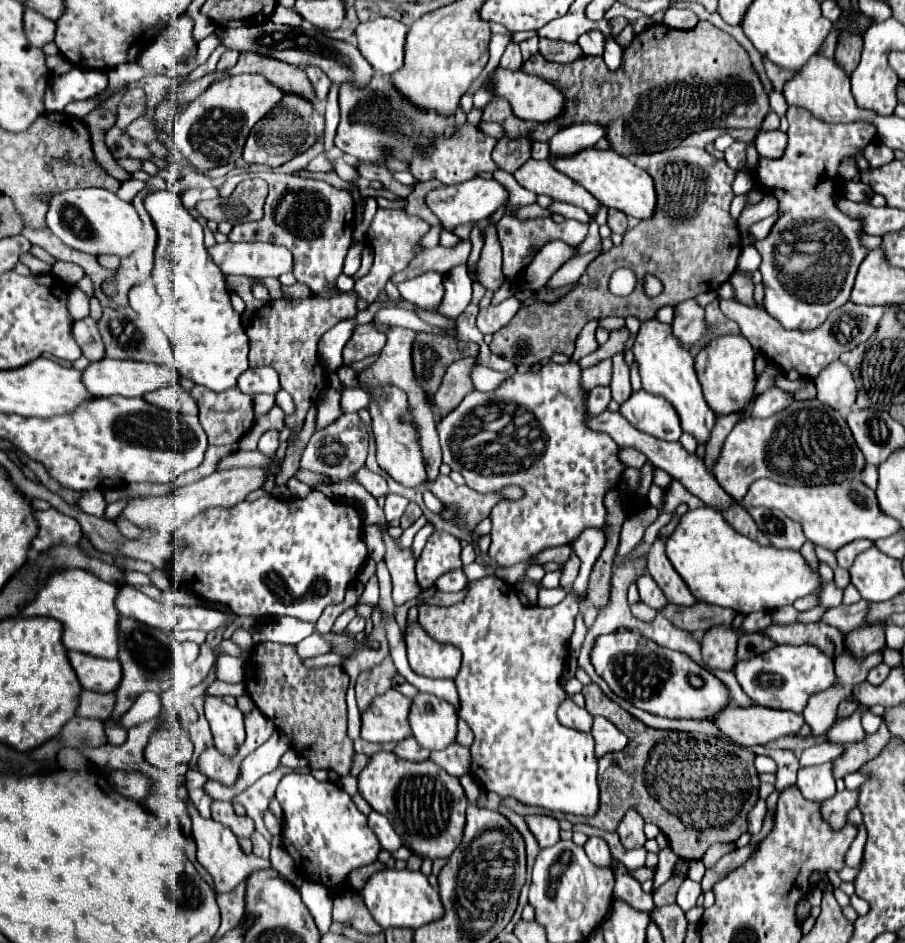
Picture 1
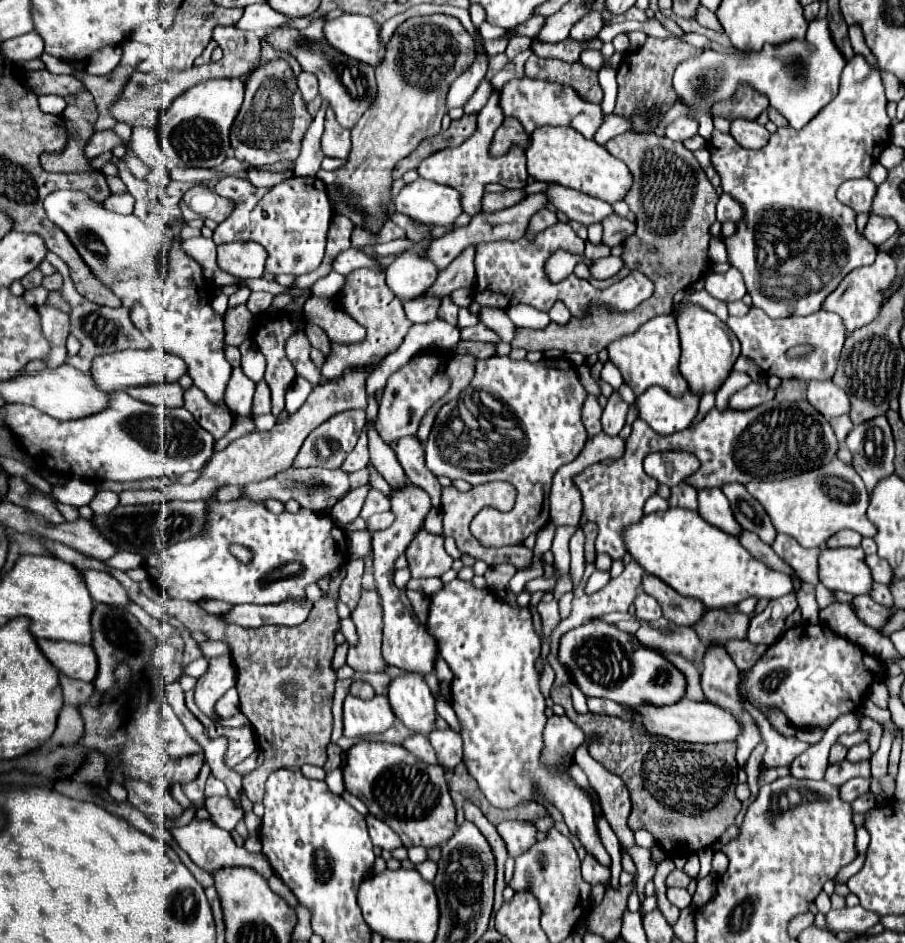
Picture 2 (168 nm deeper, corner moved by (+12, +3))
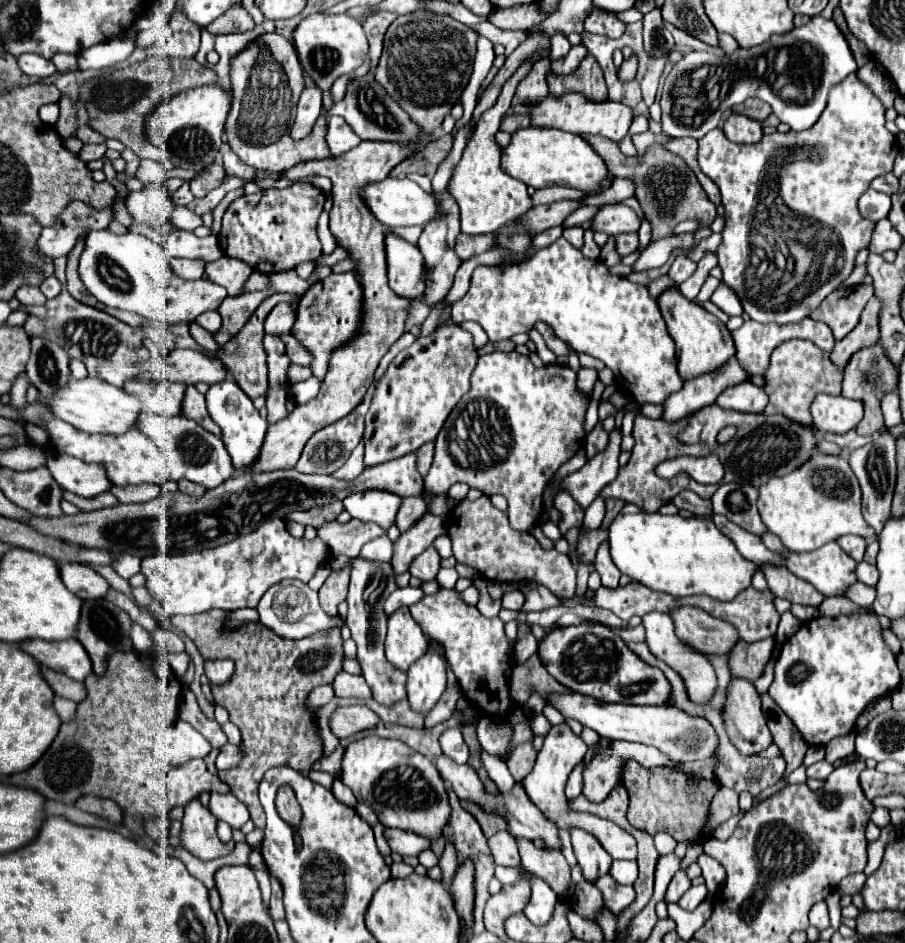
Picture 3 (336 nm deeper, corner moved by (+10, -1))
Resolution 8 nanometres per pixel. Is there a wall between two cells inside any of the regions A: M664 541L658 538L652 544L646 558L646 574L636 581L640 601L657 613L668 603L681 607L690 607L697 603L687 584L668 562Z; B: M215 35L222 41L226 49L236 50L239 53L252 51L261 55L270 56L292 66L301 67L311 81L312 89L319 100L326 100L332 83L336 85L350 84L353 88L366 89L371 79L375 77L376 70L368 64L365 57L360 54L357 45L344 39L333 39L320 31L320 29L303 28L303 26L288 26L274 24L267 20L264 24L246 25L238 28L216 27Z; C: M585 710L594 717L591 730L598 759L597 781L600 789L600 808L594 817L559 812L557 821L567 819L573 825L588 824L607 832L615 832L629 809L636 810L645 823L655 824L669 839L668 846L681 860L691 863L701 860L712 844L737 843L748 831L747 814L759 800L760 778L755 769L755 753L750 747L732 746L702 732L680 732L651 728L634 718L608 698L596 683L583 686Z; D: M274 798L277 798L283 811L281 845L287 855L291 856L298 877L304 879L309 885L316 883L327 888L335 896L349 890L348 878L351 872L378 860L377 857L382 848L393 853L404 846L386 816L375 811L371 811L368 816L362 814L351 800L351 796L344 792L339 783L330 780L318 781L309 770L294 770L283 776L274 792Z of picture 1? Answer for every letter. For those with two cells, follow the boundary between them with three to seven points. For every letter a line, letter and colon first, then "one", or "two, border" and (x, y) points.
A: two, border (646, 573), (655, 582), (668, 602)
B: two, border (304, 69), (308, 65), (315, 65), (332, 82)
C: two, border (594, 717), (605, 717), (627, 739), (621, 749), (609, 751), (598, 759)
D: two, border (368, 816), (367, 825), (382, 847)

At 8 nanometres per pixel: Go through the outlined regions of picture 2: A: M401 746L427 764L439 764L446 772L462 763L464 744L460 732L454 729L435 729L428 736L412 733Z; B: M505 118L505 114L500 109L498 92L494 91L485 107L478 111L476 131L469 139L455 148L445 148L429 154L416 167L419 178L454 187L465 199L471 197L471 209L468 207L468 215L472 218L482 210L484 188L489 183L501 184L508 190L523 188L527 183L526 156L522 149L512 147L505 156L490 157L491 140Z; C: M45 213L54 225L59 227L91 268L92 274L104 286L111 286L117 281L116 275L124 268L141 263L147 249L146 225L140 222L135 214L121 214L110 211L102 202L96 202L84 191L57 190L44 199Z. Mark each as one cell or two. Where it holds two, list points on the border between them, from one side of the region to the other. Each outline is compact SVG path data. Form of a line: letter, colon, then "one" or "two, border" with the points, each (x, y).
A: two, border (428, 736), (428, 742), (434, 750), (438, 763)
B: one
C: one

